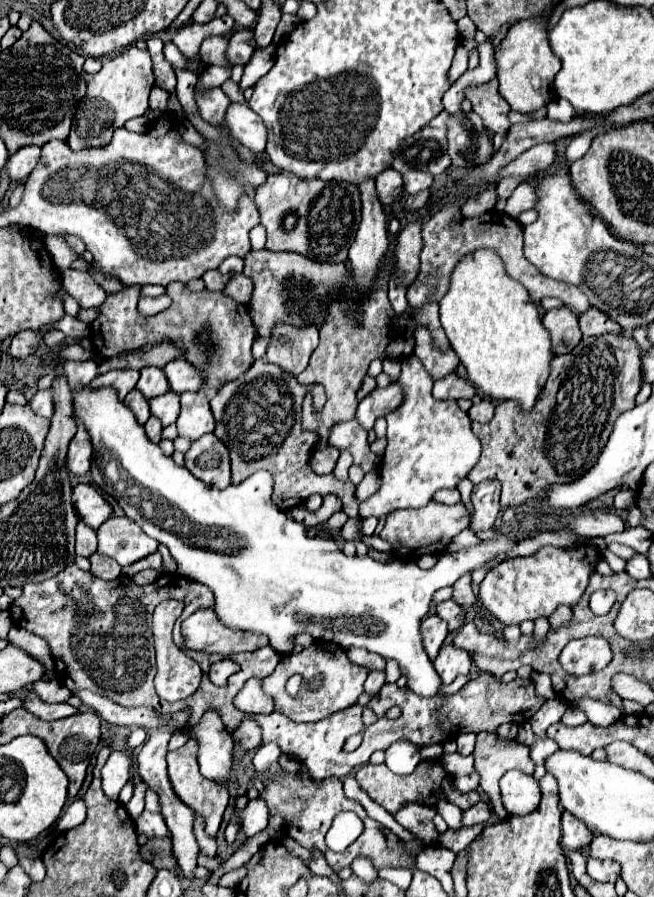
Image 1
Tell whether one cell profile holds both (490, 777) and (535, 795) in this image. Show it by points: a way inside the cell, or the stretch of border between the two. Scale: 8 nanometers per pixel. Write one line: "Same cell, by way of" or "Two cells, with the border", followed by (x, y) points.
Two cells, with the border (509, 816), (505, 807), (503, 807), (503, 800), (501, 799), (501, 777), (510, 770), (519, 770), (533, 776)

